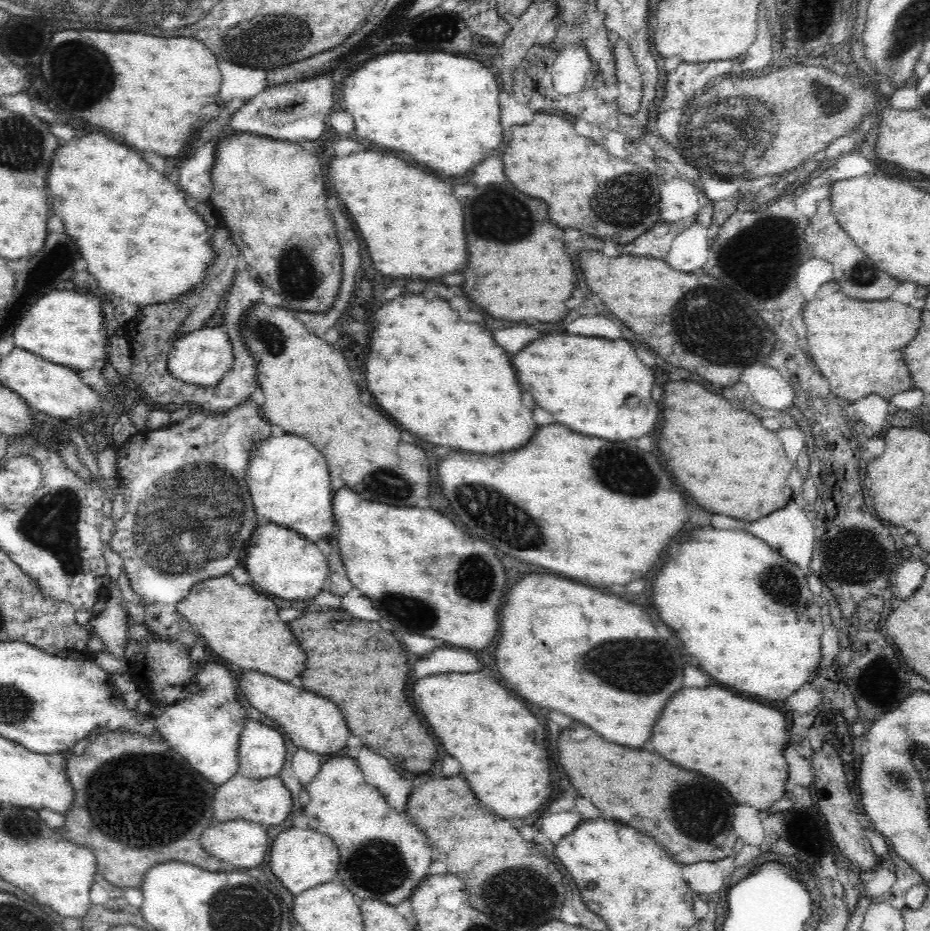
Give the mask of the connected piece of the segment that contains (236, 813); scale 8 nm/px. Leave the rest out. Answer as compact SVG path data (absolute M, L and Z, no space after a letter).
M237 773L230 777L230 780L226 780L226 784L218 786L214 796L214 818L220 822L243 818L253 823L264 822L274 826L289 818L292 810L290 791L284 787L282 779L278 776L252 780Z

